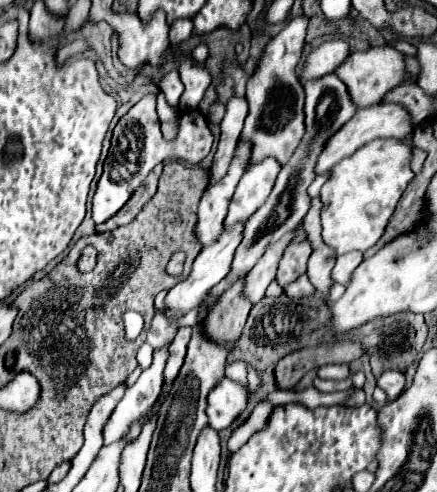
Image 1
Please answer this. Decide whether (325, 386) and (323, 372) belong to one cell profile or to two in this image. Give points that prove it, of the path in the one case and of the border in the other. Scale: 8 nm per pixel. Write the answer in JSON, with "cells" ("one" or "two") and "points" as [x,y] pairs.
{"cells":"two","points":[[318,376],[320,379],[323,380],[332,380],[337,382],[344,382],[347,378],[350,377]]}

